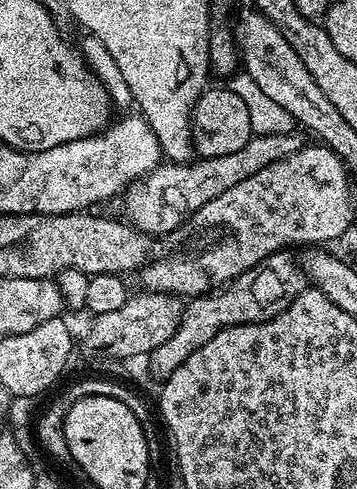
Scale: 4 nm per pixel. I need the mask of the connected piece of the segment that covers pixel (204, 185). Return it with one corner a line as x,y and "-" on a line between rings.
298,130
264,133
262,136
251,135
250,141
240,146
240,150
232,150
232,154
202,158
189,164
163,163
149,176
135,180
126,189
124,199
126,212
130,215
128,223
151,238
157,238
161,232
169,234
176,231
192,214
196,214
196,210
200,210
200,206
212,202
212,198
224,194
224,190
232,190
232,186
244,182
244,178
260,174
264,166
272,166
272,162
280,162
300,151
304,146
301,135
303,133

